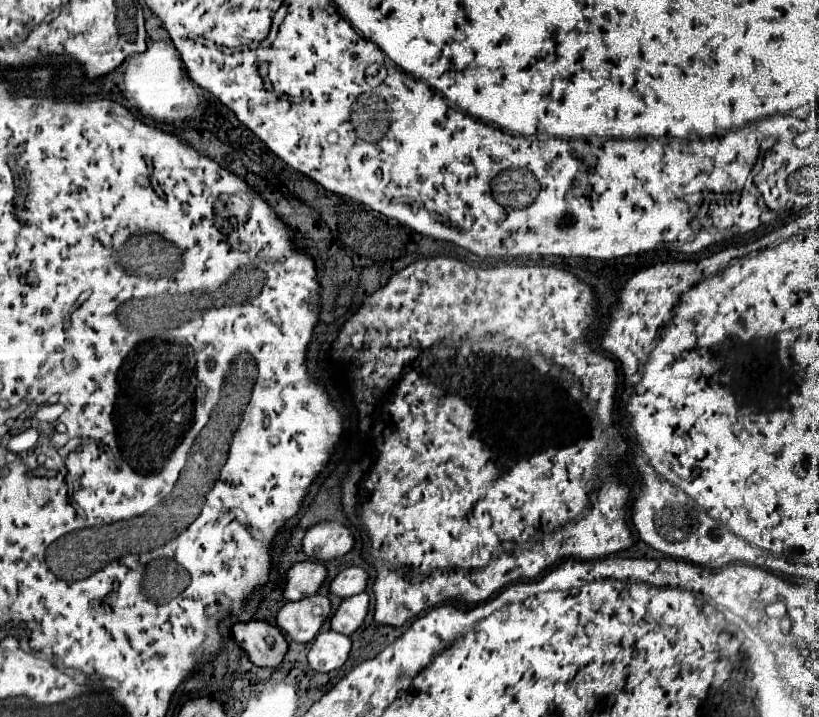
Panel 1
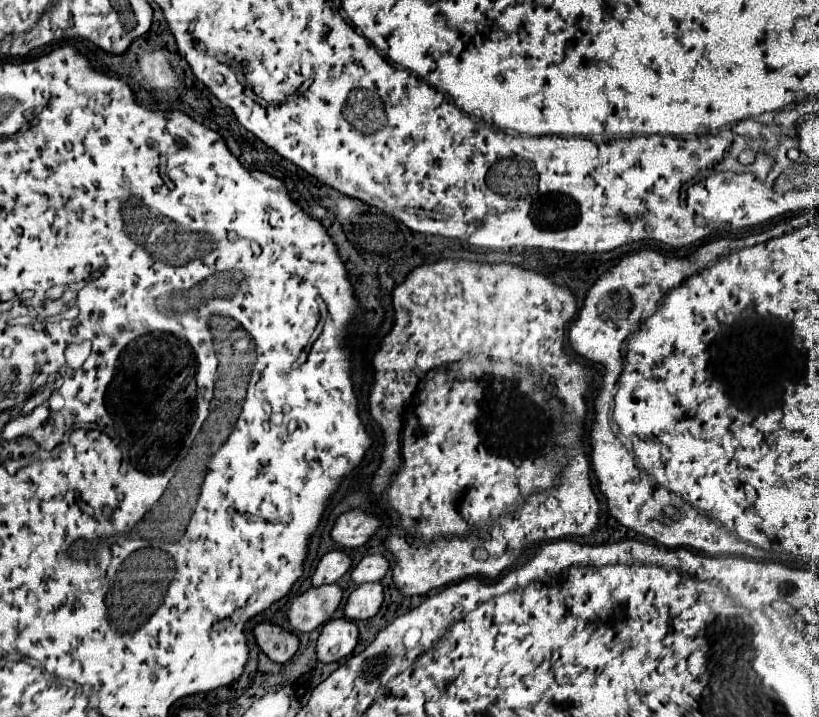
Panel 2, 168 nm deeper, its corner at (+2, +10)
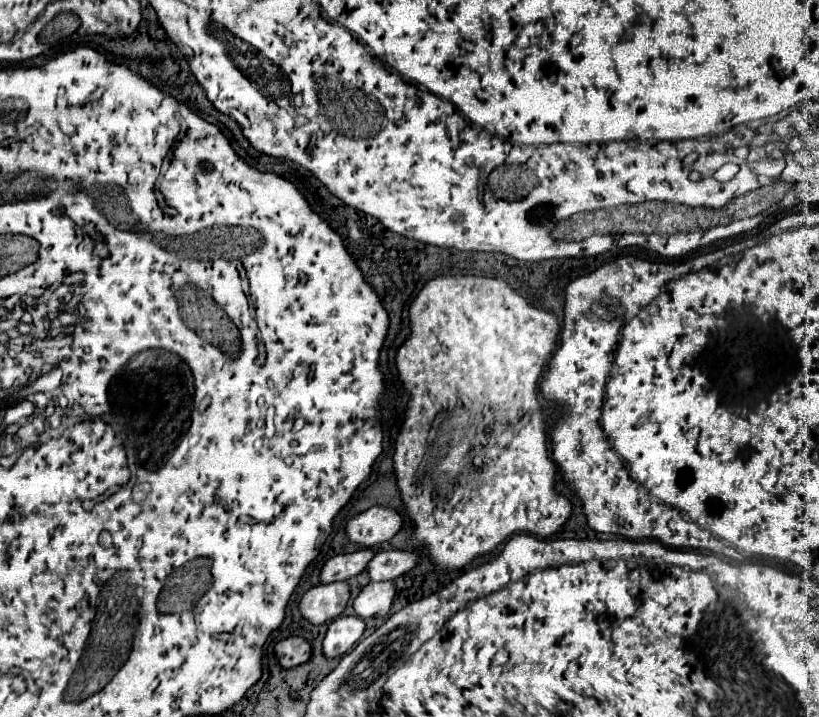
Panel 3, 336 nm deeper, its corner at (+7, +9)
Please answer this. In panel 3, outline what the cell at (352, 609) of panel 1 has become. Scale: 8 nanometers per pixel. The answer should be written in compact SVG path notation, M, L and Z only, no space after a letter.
M371 582L361 588L353 600L353 610L359 618L381 618L389 612L395 596L393 582Z

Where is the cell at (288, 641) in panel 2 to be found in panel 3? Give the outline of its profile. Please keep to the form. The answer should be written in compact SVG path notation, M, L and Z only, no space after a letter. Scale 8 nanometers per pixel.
M289 636L289 638L283 638L275 644L275 656L283 668L299 666L309 660L311 644L301 636Z

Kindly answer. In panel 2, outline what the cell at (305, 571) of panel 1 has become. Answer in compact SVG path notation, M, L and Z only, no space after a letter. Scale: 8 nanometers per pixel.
M330 551L320 559L316 573L312 577L312 585L318 587L324 583L336 583L346 571L350 571L350 567L352 559L344 551Z

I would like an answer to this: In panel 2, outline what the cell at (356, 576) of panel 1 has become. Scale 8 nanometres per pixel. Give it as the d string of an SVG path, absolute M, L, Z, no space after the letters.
M366 555L354 569L352 569L352 579L354 583L368 583L368 581L380 581L390 563L382 555Z

